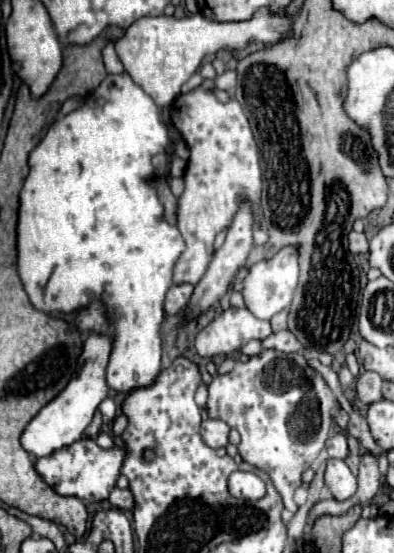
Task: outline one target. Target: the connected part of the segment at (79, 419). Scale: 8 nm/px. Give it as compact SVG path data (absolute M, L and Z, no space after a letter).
M91 333L85 339L83 353L81 353L85 363L83 363L81 371L79 371L79 375L75 379L71 379L69 385L49 405L45 405L31 419L31 423L25 427L21 443L31 455L45 457L45 455L51 455L53 451L57 451L61 447L67 447L67 445L81 439L85 427L93 421L93 415L95 415L97 407L109 395L109 387L105 383L105 369L107 369L107 363L109 363L111 349L113 349L113 339L107 337L107 335Z

